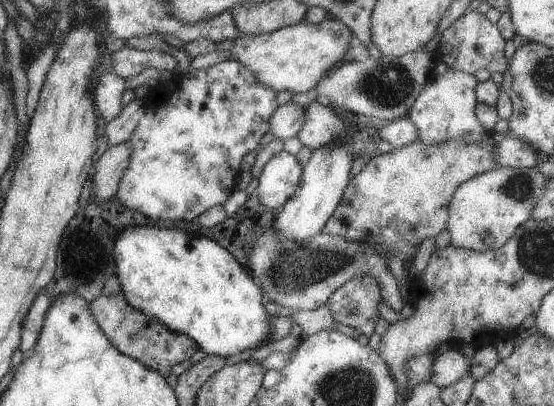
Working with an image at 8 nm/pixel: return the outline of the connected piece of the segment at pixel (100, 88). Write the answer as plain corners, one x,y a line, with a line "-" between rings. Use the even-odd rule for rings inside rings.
105,72
96,75
95,84
92,84
92,95
95,96
95,108
99,109
105,122
113,120
121,112
121,94
127,86
127,83
115,74

